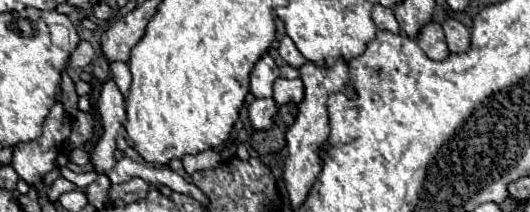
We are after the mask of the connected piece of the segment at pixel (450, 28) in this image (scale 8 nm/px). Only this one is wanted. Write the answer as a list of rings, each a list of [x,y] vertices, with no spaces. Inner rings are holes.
[[[457,20],[443,22],[443,32],[445,32],[447,46],[449,46],[449,50],[453,54],[461,54],[461,52],[469,50],[471,34],[469,34],[469,30],[461,22],[457,22]]]

